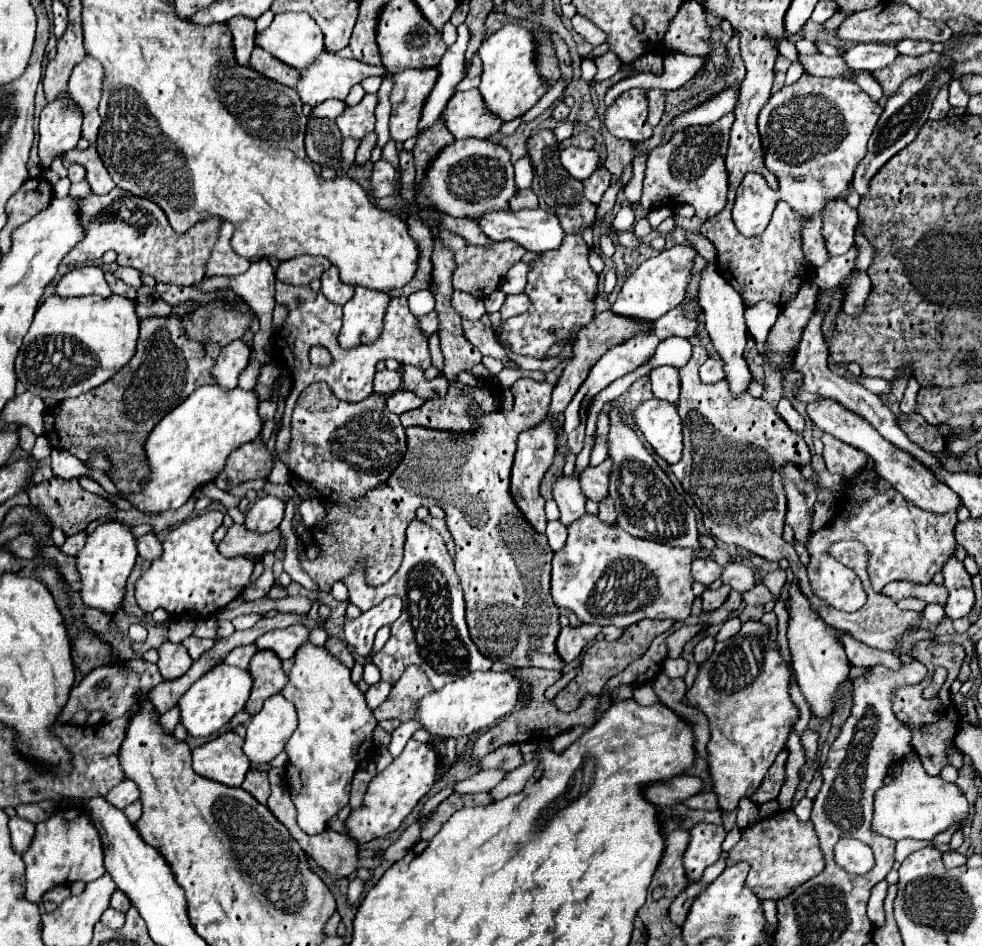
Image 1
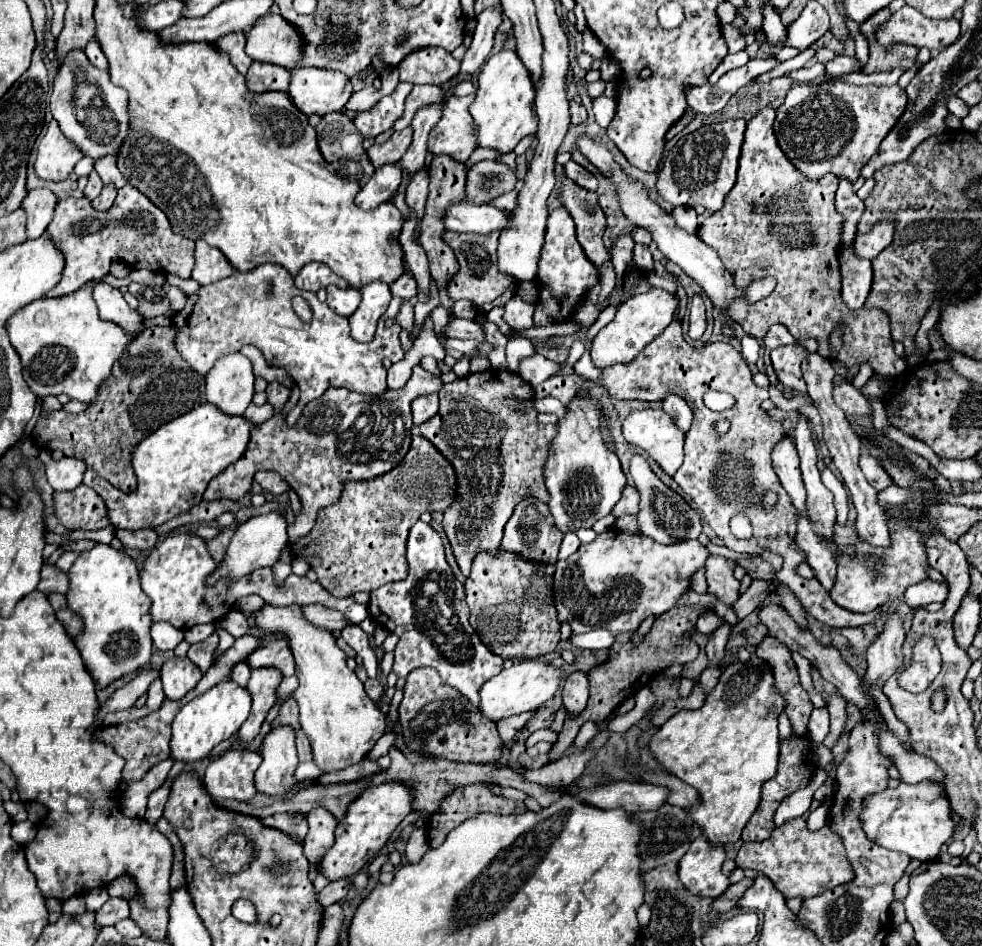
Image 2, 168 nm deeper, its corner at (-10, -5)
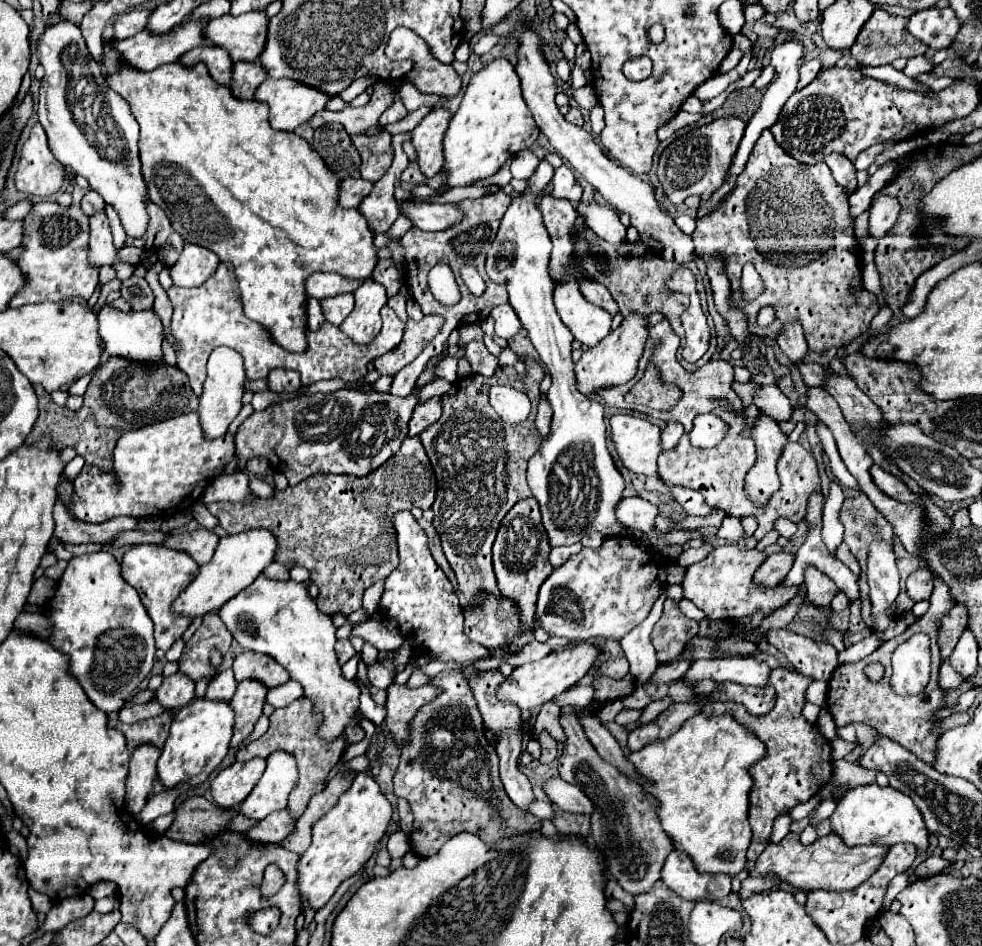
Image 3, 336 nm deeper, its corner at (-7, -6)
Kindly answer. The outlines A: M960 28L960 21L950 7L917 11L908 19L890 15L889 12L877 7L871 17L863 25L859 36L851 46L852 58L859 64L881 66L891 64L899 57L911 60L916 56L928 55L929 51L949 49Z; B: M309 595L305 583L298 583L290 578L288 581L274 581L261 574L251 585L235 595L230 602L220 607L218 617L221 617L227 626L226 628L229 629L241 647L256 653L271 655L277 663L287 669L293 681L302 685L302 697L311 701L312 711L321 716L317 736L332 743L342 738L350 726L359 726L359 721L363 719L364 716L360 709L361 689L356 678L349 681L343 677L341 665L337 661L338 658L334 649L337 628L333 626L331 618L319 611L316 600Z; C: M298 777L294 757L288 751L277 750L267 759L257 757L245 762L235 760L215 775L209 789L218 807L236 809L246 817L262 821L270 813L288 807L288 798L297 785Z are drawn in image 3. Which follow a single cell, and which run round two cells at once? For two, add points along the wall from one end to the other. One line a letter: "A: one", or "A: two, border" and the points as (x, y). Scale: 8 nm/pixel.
A: two, border (907, 19), (905, 28), (929, 50)
B: one
C: two, border (266, 759), (263, 772), (237, 807), (238, 809)

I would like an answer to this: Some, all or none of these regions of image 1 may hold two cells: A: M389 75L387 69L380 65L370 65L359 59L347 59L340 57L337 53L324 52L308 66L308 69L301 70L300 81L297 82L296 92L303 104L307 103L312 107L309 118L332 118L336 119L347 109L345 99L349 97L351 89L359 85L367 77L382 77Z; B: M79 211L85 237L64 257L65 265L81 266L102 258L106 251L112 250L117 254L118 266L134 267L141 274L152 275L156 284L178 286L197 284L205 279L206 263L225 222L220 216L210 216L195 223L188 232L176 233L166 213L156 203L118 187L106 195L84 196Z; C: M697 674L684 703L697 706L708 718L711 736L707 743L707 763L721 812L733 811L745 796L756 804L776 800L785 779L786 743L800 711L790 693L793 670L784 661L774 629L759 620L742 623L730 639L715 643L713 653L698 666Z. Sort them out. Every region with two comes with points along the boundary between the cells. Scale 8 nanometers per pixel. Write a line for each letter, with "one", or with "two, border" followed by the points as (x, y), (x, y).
A: two, border (344, 100), (328, 98), (312, 107)
B: one
C: two, border (785, 749), (775, 757), (750, 797)

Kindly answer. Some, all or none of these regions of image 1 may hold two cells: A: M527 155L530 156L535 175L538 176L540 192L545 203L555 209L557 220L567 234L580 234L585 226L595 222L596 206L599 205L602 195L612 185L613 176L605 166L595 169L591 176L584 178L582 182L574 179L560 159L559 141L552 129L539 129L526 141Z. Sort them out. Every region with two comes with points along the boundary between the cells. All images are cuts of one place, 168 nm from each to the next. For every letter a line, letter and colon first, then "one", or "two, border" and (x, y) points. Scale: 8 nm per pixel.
A: two, border (581, 182), (582, 193), (595, 206)

